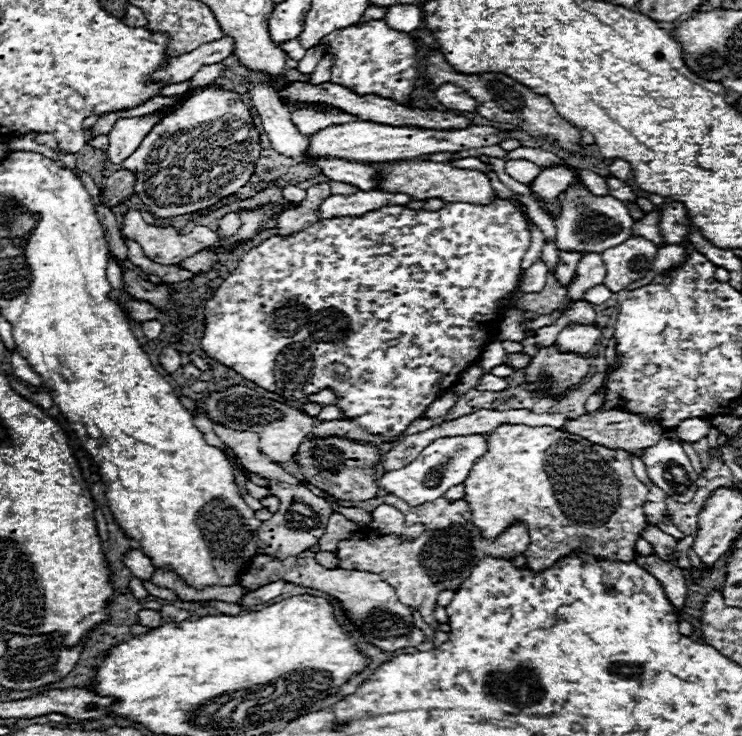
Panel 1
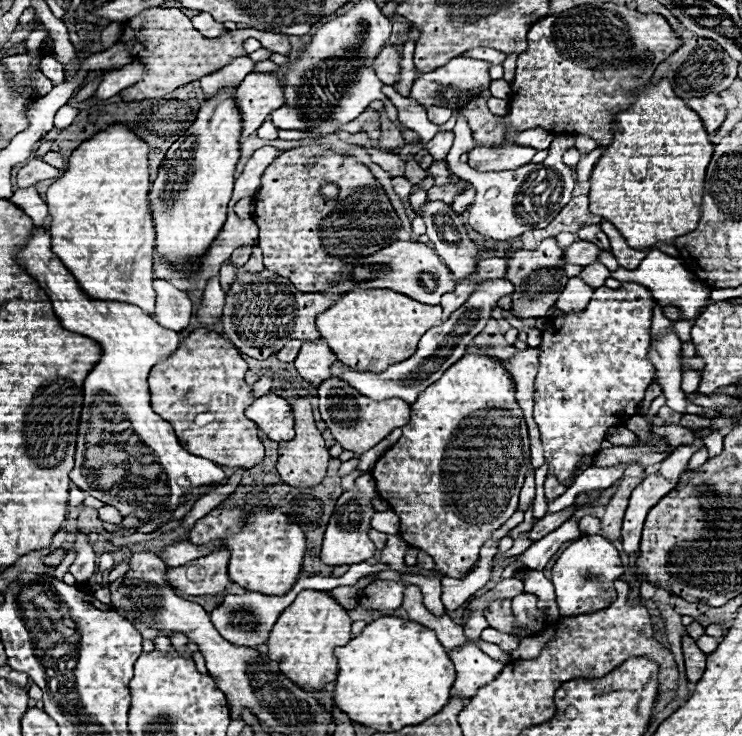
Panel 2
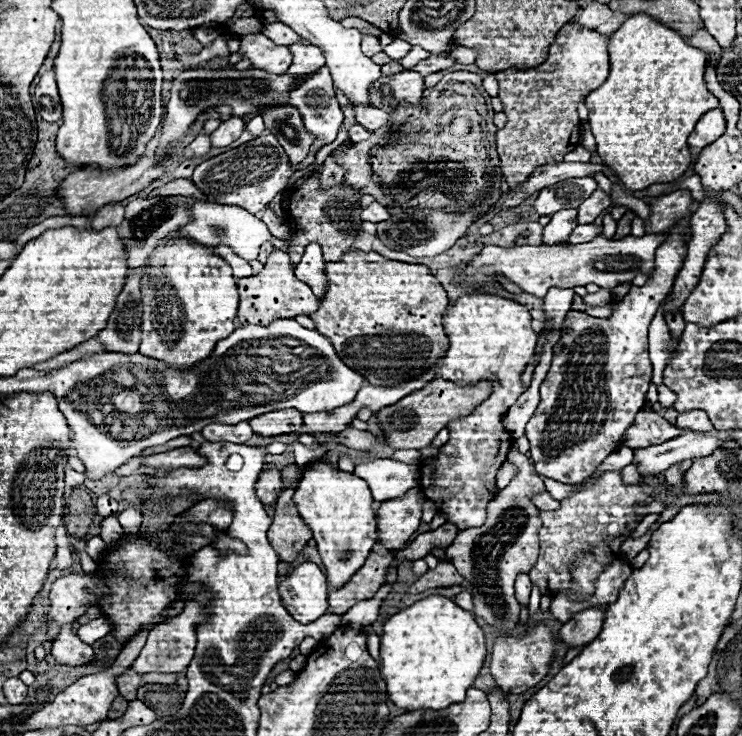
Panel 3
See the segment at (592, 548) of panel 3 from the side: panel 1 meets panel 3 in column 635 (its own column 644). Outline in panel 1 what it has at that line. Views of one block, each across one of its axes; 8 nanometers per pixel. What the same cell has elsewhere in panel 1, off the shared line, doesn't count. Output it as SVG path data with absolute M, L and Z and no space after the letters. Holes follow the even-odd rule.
M502 424L500 428L496 428L490 434L490 450L486 456L482 456L474 468L472 474L464 480L466 486L466 494L464 500L468 500L468 508L472 512L472 522L478 526L478 530L482 532L484 538L488 540L496 540L496 536L500 536L500 532L504 532L504 528L510 528L516 520L524 520L524 524L528 524L528 532L530 532L530 546L524 552L526 560L528 560L528 568L532 574L540 574L548 568L552 568L552 564L556 564L558 560L562 560L568 554L588 554L588 556L600 556L600 560L620 560L620 562L634 562L636 558L636 540L640 538L642 530L648 526L646 522L646 514L644 514L644 504L648 502L648 488L634 476L632 472L632 454L624 452L624 450L612 450L612 448L604 448L600 444L592 444L588 440L584 440L582 436L572 436L566 434L562 430L556 428L534 428L534 426L518 426L518 424Z

